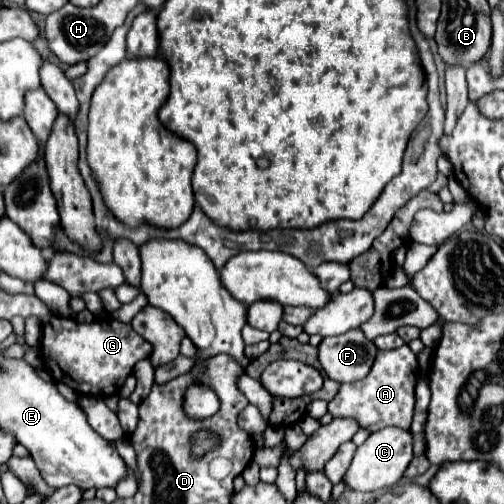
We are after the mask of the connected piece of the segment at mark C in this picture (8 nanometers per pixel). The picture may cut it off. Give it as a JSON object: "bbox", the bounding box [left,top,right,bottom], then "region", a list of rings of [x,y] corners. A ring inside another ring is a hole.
{"bbox":[345,426,413,492],"region":[[[397,426],[393,428],[385,428],[379,432],[373,432],[355,452],[355,458],[345,474],[345,484],[347,488],[353,490],[363,490],[363,492],[371,492],[371,490],[379,490],[379,488],[389,488],[393,484],[399,482],[399,478],[403,476],[405,468],[409,466],[413,458],[413,436],[409,430],[397,430]]]}

